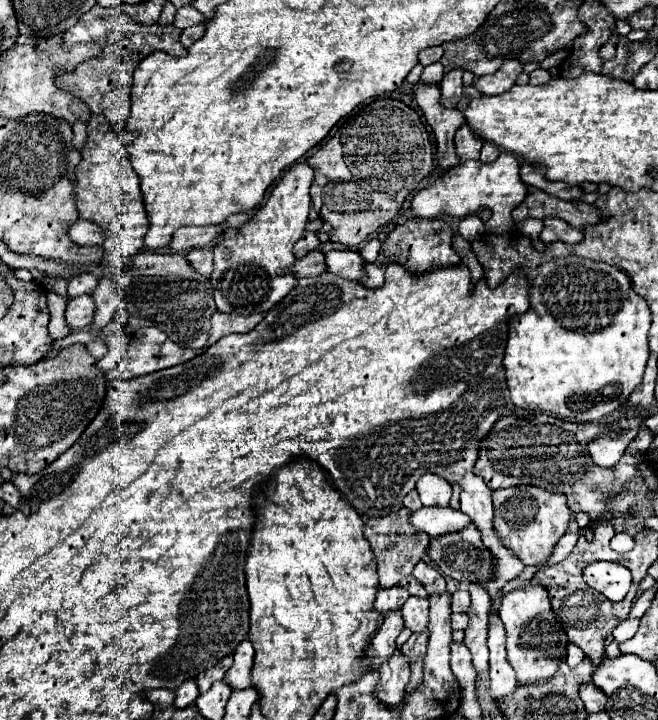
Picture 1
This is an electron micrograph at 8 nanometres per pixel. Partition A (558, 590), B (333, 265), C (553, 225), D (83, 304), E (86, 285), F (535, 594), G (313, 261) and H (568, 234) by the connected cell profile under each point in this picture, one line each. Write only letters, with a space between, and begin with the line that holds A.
A
B
C H
D
E
F
G

